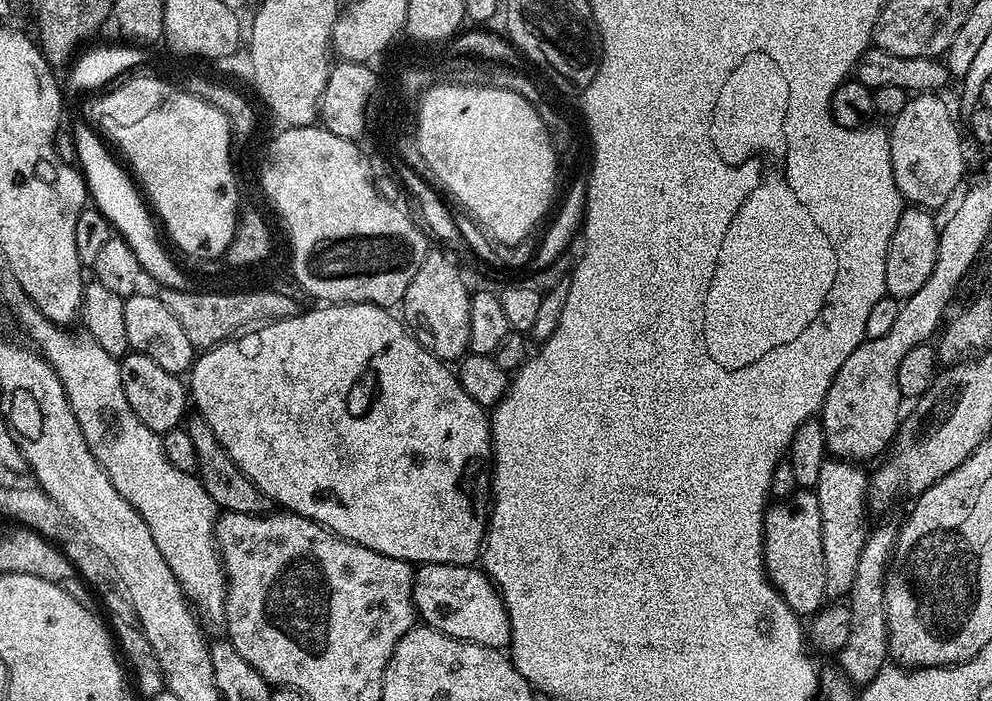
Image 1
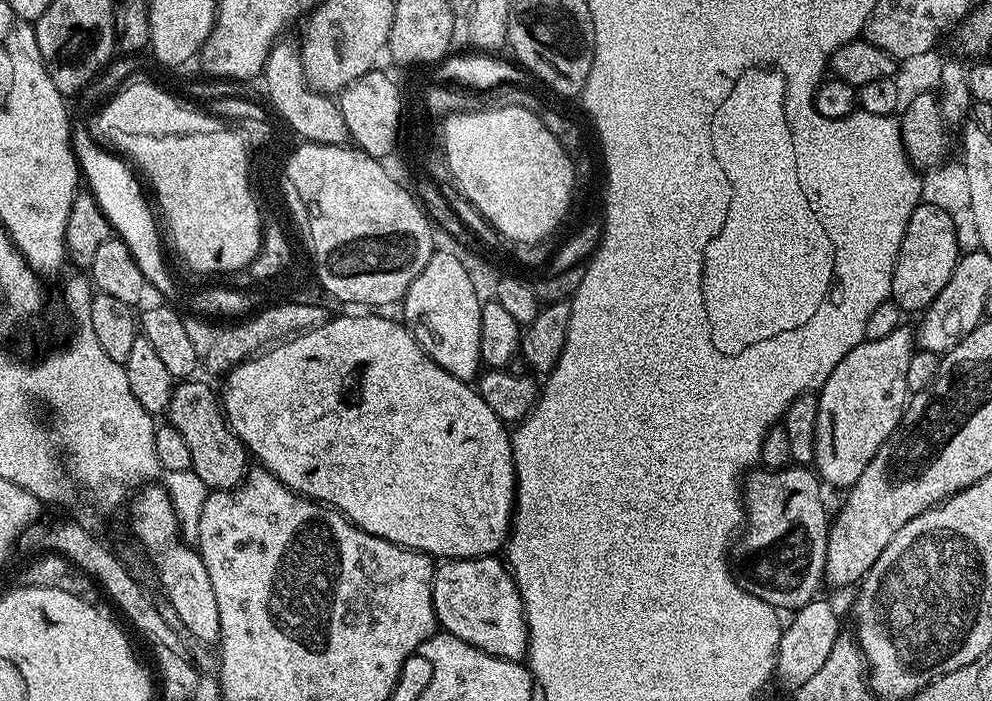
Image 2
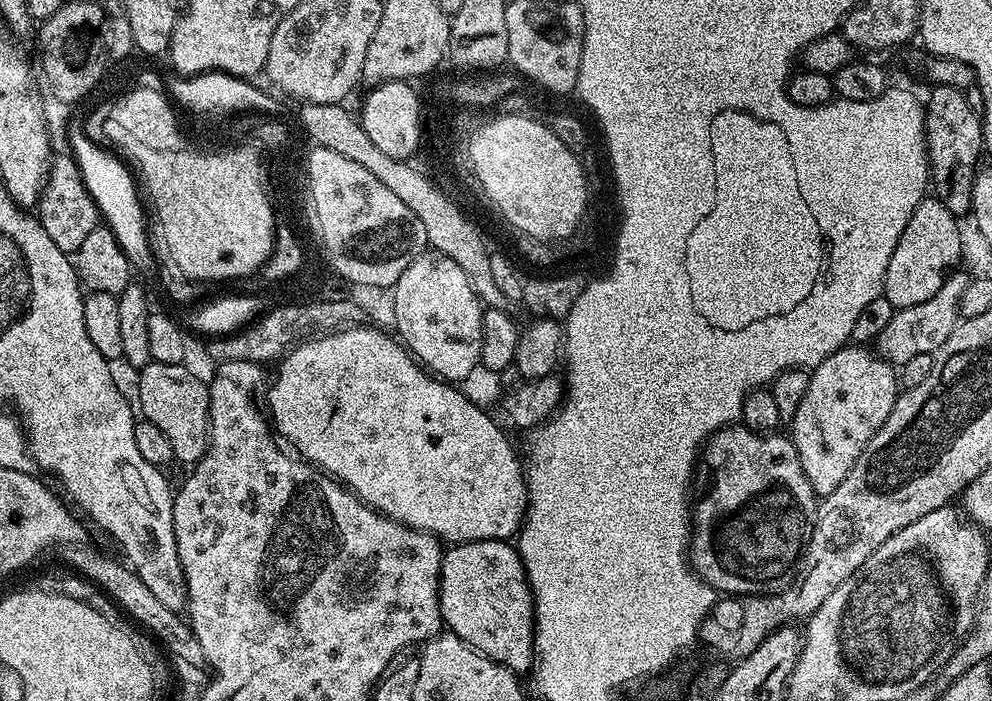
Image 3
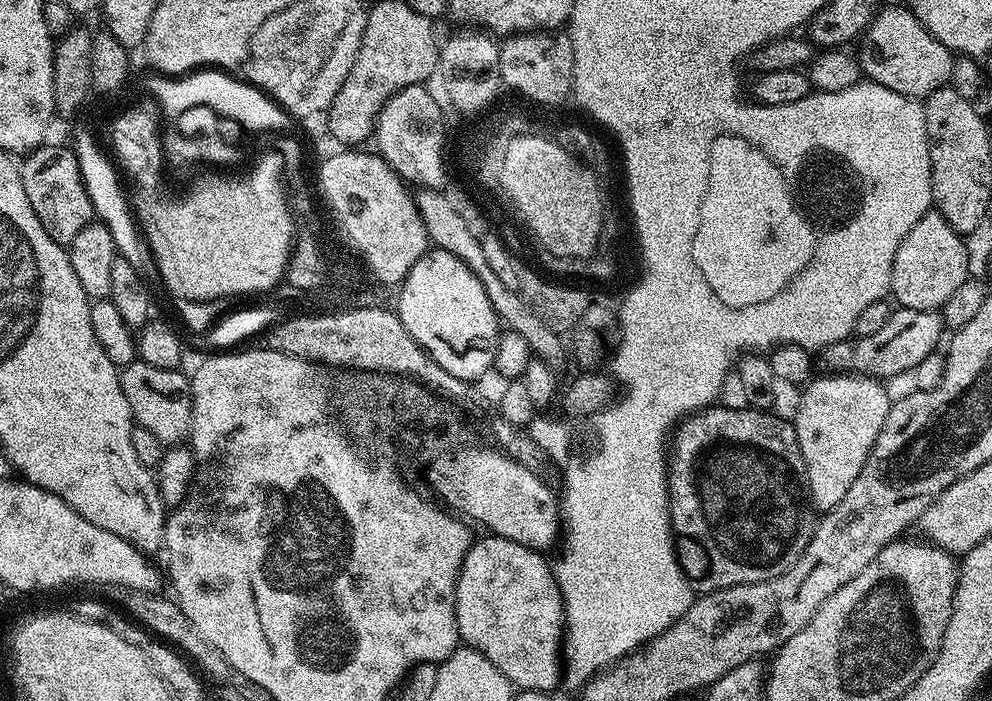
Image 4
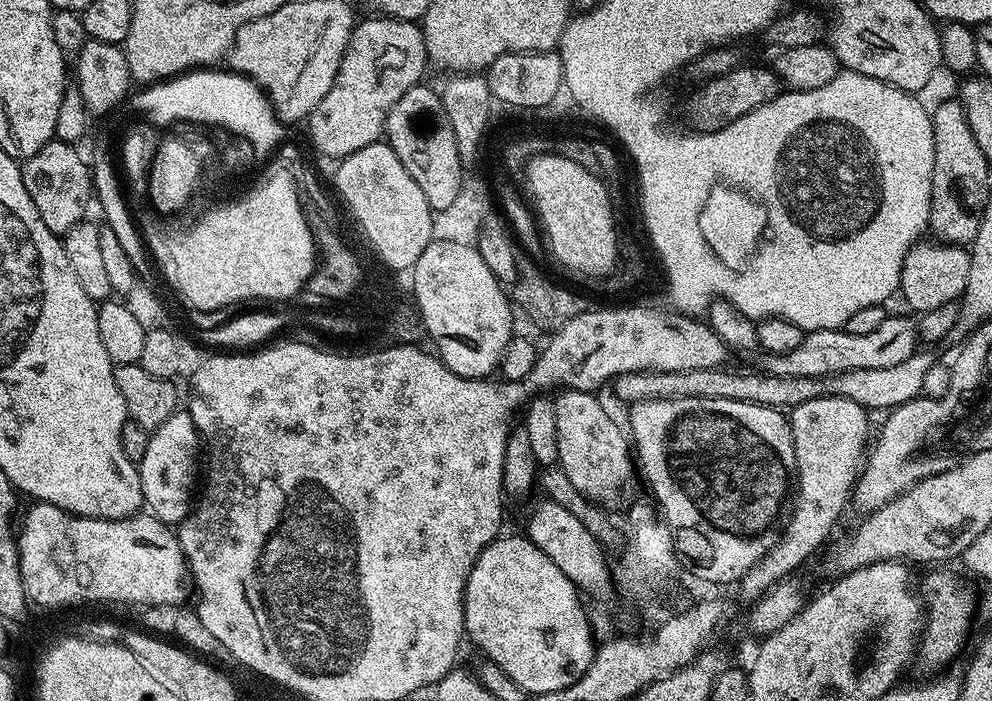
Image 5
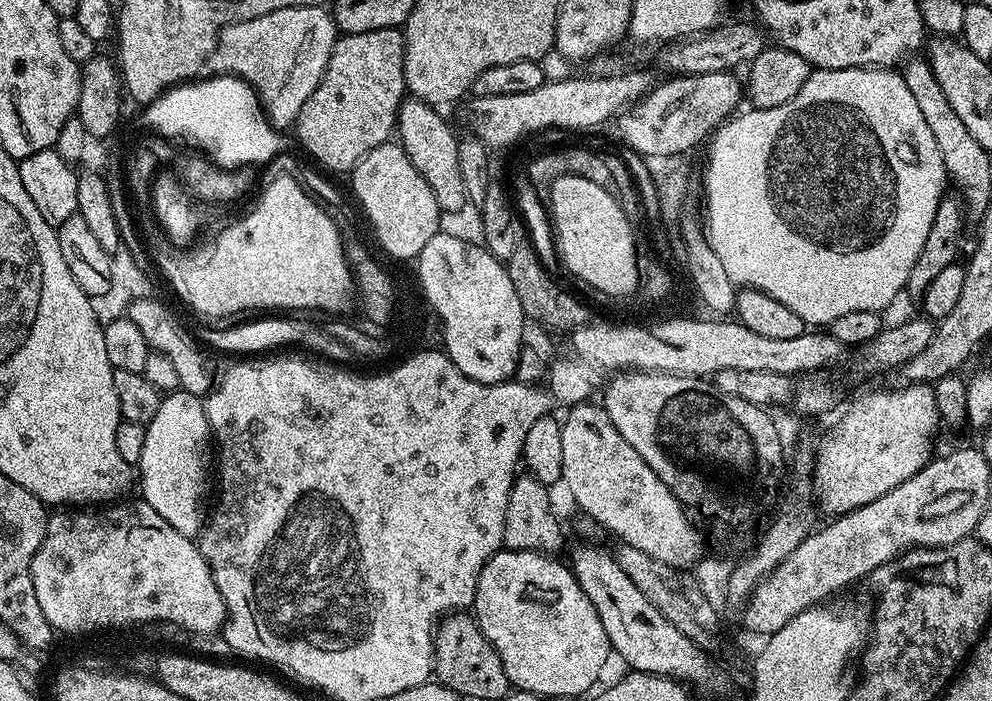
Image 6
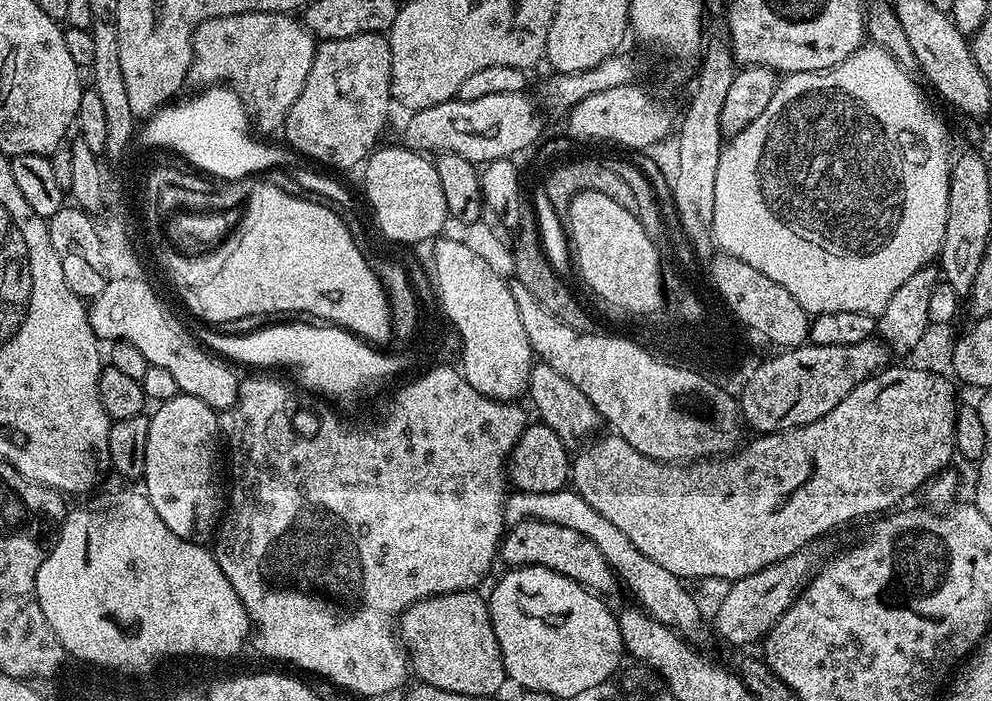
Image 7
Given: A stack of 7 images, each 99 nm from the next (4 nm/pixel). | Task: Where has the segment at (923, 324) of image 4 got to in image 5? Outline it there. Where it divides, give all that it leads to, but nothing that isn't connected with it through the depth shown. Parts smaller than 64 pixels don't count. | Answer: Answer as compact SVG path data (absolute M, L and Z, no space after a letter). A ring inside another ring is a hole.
M890 314L871 334L850 334L843 328L806 332L803 342L794 346L794 350L777 356L765 355L763 367L773 376L802 378L842 374L848 370L882 370L884 366L898 366L912 356L919 342L919 327L913 319Z

